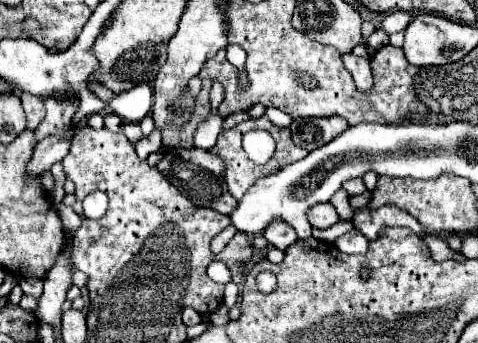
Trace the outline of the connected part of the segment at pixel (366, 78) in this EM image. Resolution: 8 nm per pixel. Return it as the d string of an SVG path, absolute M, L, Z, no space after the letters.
M346 53L346 55L342 55L342 61L344 61L344 67L350 71L350 75L354 77L356 87L360 91L368 91L372 87L372 71L368 65L368 59Z

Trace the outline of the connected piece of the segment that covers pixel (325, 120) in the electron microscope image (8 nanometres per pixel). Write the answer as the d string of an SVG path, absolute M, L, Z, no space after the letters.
M308 117L308 119L294 119L290 125L292 141L300 147L318 149L340 135L348 123L340 117Z

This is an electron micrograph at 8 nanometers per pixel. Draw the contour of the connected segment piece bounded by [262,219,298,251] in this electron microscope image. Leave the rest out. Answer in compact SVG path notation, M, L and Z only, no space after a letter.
M278 219L278 221L272 221L272 223L264 229L262 235L266 237L266 241L268 241L270 245L274 245L276 249L282 249L282 251L298 239L298 237L296 237L296 231L292 231L292 227L290 227L288 223L282 223L280 219Z

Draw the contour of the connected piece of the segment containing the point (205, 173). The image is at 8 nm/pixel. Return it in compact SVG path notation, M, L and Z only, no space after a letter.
M180 147L166 149L166 153L162 155L162 159L158 163L158 171L164 177L168 177L168 181L198 207L210 207L210 209L216 209L216 211L228 215L238 205L236 199L226 189L222 189L224 165L220 163L218 157L212 157L212 153L208 153L204 149L194 149L194 147L192 149L180 149Z

